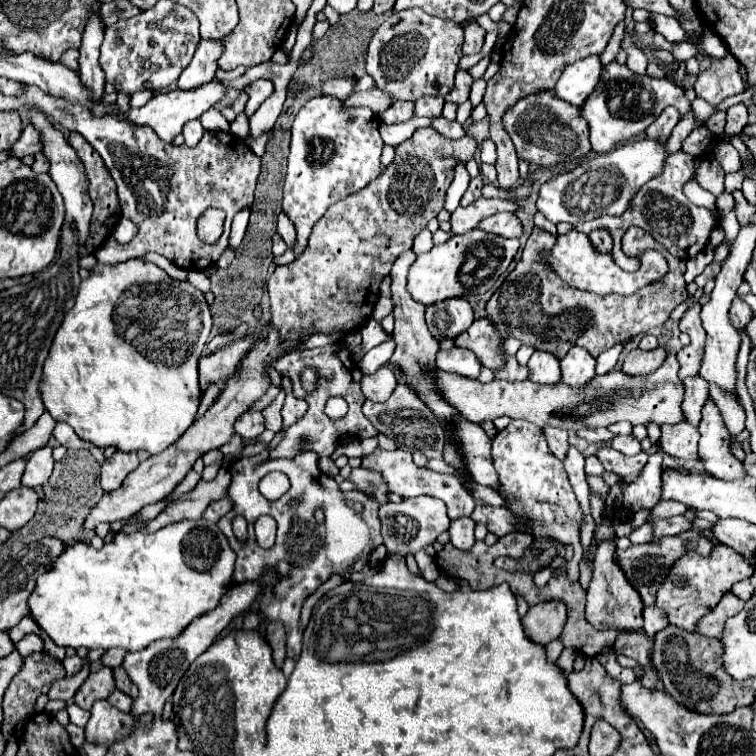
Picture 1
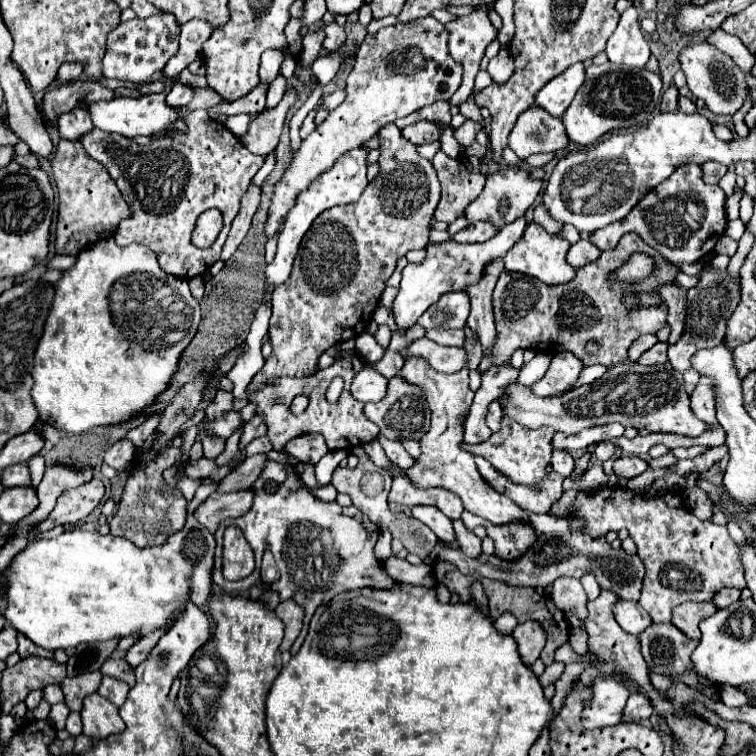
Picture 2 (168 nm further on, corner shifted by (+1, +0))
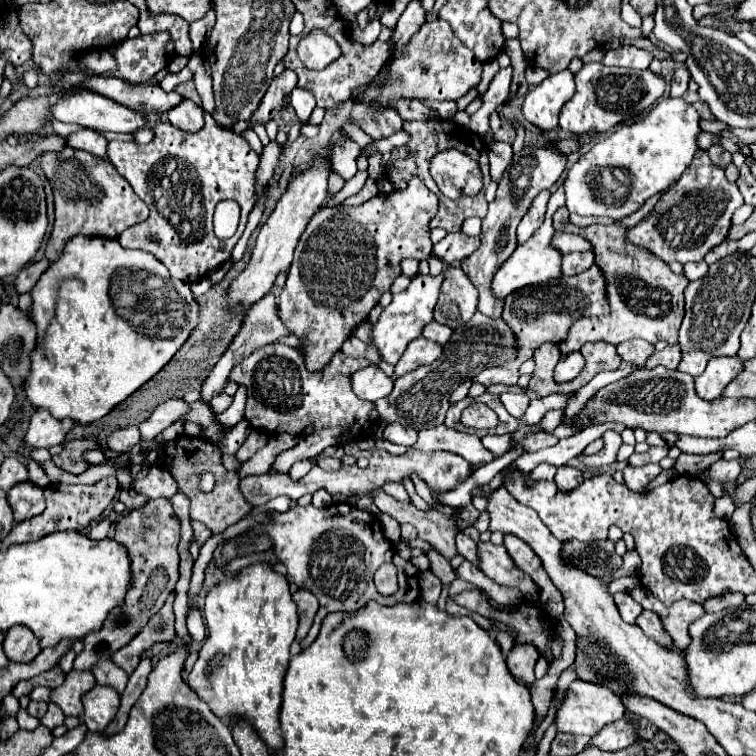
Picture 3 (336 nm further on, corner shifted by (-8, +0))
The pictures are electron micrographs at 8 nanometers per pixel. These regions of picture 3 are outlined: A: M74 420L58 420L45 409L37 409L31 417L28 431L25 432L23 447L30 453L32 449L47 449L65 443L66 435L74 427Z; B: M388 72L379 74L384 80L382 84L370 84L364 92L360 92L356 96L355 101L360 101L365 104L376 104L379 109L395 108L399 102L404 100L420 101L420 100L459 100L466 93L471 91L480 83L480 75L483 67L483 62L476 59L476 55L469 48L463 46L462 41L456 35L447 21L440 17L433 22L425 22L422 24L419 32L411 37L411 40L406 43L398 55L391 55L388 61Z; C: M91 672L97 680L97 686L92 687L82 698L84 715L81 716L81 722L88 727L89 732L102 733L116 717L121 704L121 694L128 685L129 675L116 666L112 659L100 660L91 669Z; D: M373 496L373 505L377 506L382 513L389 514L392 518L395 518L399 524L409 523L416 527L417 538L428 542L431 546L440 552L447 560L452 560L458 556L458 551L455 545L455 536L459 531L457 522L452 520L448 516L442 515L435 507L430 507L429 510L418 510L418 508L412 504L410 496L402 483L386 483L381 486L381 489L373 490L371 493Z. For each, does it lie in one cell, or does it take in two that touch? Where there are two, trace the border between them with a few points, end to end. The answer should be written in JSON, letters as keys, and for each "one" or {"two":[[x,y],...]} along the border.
{"A":"one","B":"one","C":{"two":[[97,685],[109,685],[120,695]]},"D":{"two":[[381,489],[403,503],[410,503]]}}

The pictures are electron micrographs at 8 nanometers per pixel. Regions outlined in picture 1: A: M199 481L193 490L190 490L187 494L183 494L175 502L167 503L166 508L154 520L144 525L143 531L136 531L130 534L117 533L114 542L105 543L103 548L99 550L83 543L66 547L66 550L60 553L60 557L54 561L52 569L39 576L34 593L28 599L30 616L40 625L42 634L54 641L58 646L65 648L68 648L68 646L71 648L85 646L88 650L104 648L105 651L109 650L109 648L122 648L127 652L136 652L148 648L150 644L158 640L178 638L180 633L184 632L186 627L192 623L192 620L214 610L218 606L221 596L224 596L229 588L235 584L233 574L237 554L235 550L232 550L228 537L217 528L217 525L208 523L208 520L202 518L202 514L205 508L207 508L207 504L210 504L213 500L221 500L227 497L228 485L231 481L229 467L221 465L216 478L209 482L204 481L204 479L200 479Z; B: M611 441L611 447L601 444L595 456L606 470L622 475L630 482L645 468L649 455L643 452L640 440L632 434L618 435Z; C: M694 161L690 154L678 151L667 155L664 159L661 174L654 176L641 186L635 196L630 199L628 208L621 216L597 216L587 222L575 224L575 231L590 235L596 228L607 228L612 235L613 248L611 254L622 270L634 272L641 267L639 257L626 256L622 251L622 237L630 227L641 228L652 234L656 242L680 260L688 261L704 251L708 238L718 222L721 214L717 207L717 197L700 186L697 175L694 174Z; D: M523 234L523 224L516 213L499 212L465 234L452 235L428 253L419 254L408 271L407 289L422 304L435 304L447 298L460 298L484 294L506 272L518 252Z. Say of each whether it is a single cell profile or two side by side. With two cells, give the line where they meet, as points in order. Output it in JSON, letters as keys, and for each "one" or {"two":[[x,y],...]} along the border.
{"A":{"two":[[201,517],[172,522],[152,532],[143,531]]},"B":{"two":[[611,447],[618,449],[626,455],[634,455],[642,451]]},"C":{"two":[[694,174],[681,186],[682,192],[697,206],[707,209],[717,222]]},"D":{"two":[[477,227],[497,233],[503,237],[515,237],[518,239]]}}

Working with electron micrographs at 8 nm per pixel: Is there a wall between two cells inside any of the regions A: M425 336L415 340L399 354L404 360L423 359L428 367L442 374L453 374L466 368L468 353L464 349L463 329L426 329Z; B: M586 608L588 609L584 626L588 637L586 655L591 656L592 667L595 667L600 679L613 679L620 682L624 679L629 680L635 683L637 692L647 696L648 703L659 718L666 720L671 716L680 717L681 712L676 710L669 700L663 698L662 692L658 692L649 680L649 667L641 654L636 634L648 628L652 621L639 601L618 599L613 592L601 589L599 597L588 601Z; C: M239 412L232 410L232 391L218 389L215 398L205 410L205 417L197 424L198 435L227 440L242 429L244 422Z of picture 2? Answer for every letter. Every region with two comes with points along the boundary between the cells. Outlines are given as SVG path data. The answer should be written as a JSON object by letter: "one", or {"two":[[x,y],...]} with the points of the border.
{"A":{"two":[[424,337],[437,343],[463,347]]},"B":{"two":[[617,598],[611,606],[614,620],[622,629],[635,635]]},"C":{"two":[[231,409],[212,419],[205,417]]}}

